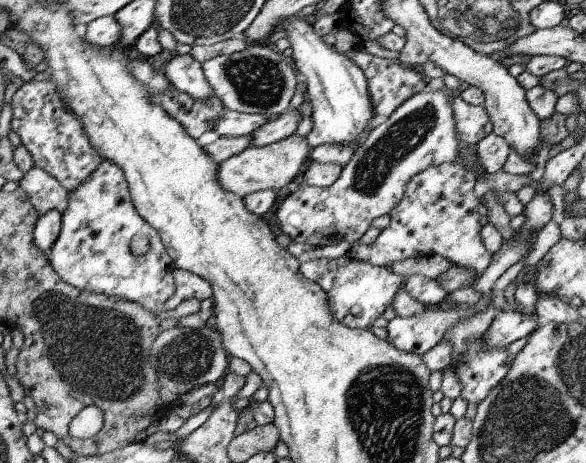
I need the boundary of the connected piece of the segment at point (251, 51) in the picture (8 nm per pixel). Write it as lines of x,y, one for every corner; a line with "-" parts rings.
263,42
247,43
241,52
217,56
200,66
203,76
224,107
239,113
259,113
266,120
277,117
287,108
299,78
292,63

